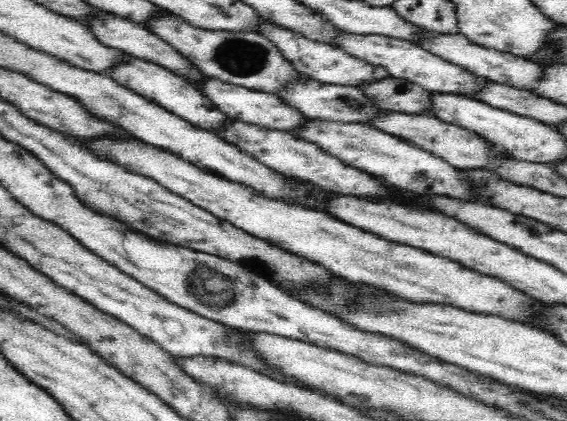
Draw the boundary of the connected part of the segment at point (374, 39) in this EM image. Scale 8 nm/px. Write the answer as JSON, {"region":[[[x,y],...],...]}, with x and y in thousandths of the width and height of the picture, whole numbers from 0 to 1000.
{"region":[[[598,74],[598,93],[594,93],[591,109],[605,114],[612,128],[626,131],[649,150],[683,164],[691,185],[727,192],[760,221],[808,226],[810,230],[841,238],[841,226],[848,216],[845,181],[838,181],[825,166],[774,138],[771,131],[730,102],[705,93],[686,93],[667,81],[626,83]]]}

